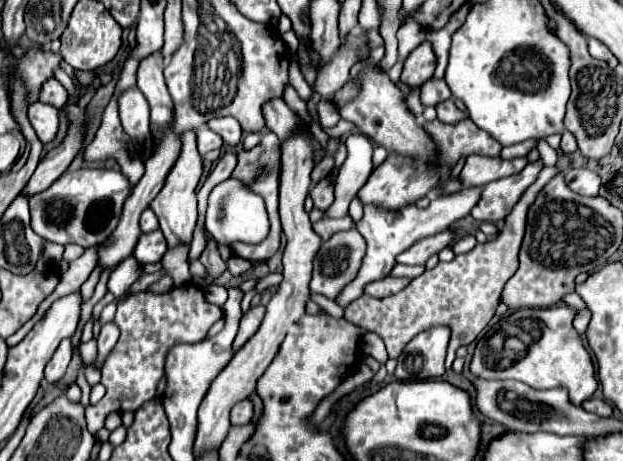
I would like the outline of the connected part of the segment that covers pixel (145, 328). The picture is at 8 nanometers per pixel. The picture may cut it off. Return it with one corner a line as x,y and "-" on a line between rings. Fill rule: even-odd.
193,283
173,287
167,293
141,291
123,299
115,315
115,323
121,329
121,337
101,367
101,383
107,387
107,393
99,403
85,407
87,427
93,433
95,442
100,441
97,431
103,427
105,417
111,411
137,411
141,403
155,397
157,383
163,377
165,355
175,343
203,341
207,337
207,331
221,317
223,309
207,303
205,291

